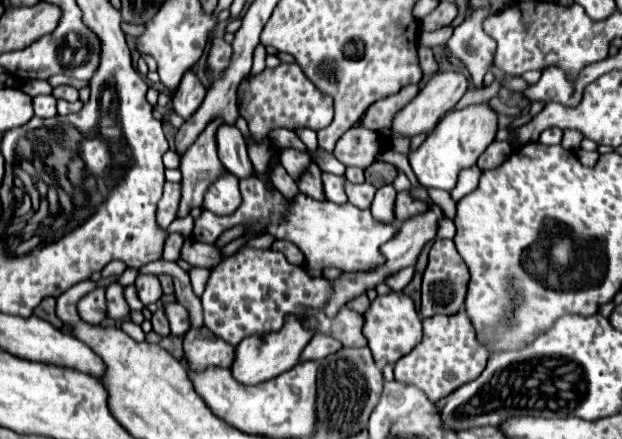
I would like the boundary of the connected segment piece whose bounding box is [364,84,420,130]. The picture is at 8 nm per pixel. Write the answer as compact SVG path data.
M412 84L412 86L406 86L388 98L374 102L364 116L364 126L374 128L374 130L382 130L382 128L390 130L392 118L396 116L396 110L402 110L402 106L406 106L418 92L420 92L420 88Z

